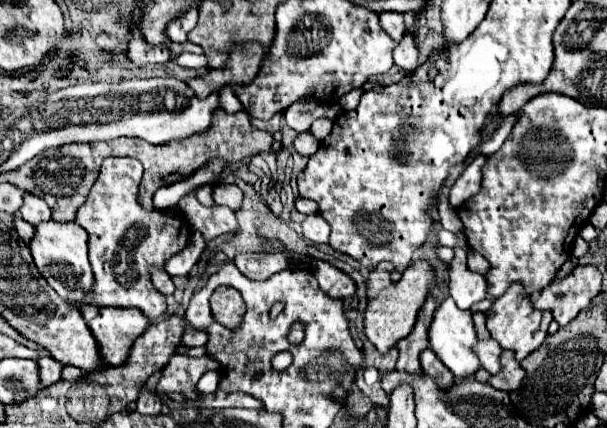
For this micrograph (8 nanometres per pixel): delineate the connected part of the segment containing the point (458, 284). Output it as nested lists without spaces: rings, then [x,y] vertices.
[[[461,247],[454,249],[455,259],[451,263],[449,273],[449,293],[456,305],[462,309],[470,309],[473,303],[479,303],[487,297],[487,281],[483,275],[467,269],[467,251]]]

